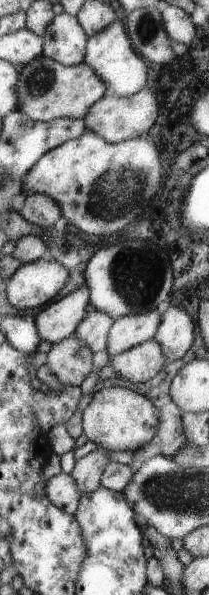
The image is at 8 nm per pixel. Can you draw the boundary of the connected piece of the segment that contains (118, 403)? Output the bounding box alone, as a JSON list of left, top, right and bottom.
[81,386,158,453]

